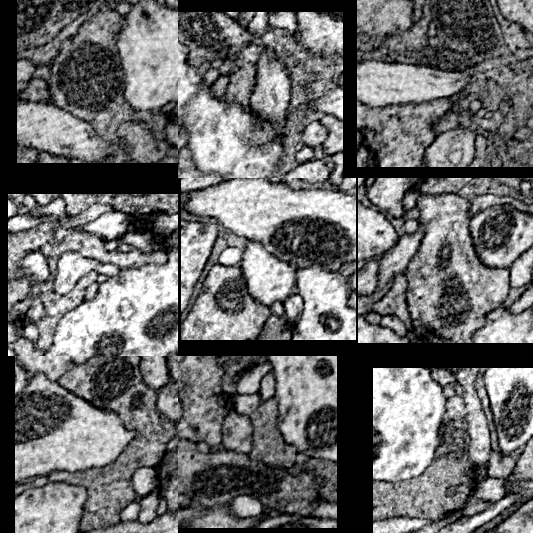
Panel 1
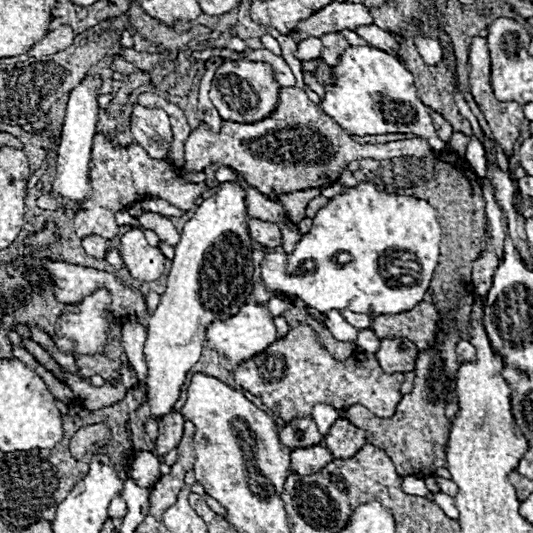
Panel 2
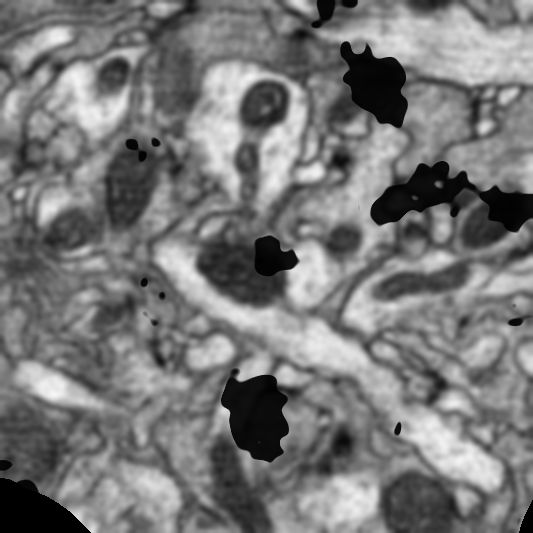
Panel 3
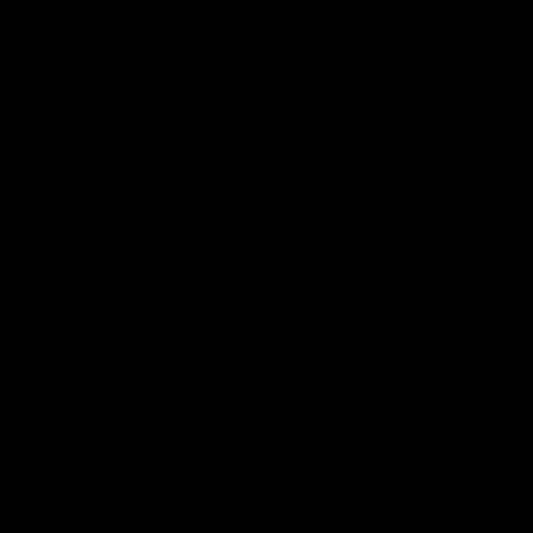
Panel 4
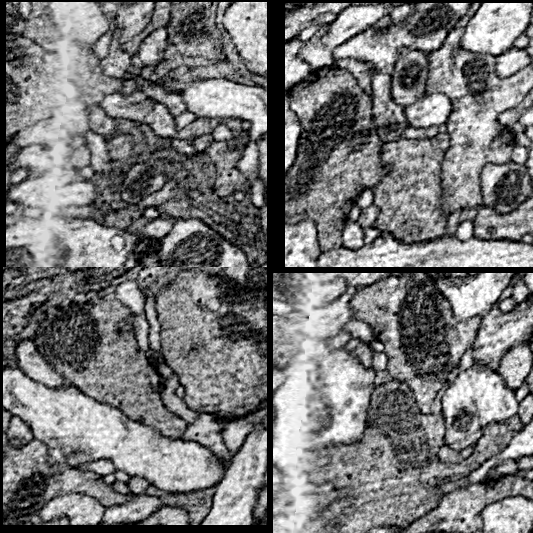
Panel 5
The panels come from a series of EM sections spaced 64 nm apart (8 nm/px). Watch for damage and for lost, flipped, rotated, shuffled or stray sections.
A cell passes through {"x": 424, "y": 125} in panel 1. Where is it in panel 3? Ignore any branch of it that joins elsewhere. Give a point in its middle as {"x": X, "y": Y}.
{"x": 135, "y": 374}

